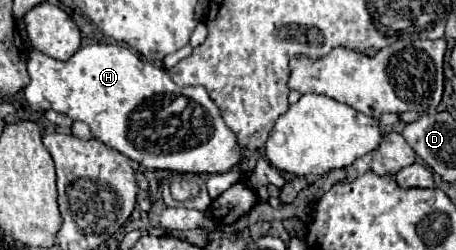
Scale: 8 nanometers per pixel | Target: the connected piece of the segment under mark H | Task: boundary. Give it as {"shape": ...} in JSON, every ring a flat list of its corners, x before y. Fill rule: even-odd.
{"shape":[[93,43,81,47,69,61,57,61,43,55,41,51,33,51,27,61,27,71,31,75,31,83,25,87,25,99,31,111,45,113,49,109,55,109,75,121,87,123,95,139,123,153,131,161,137,161,145,169,169,169,179,173,227,173,241,163,241,147,237,143,237,137,223,123,221,113,207,91,203,87,177,87,163,67,145,61,129,47],[163,97,185,97,187,107,179,113,157,119,157,111,159,107,163,107]]}

